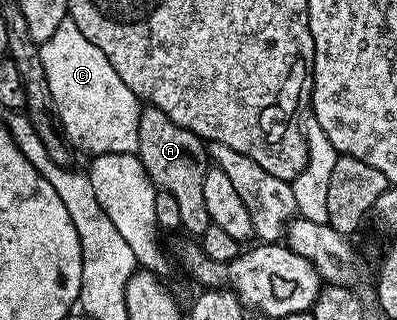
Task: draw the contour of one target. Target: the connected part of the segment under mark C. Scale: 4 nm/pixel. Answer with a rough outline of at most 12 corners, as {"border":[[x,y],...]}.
{"border":[[64,18],[39,44],[77,152],[139,152],[142,103]]}

